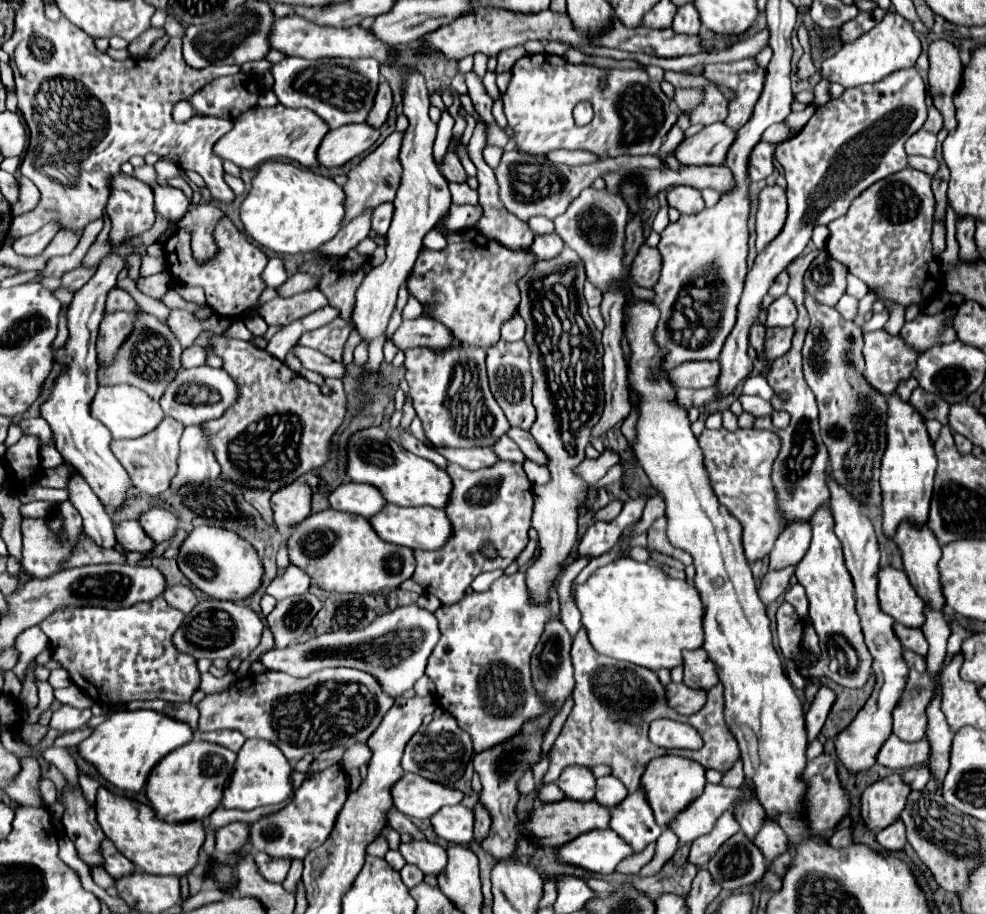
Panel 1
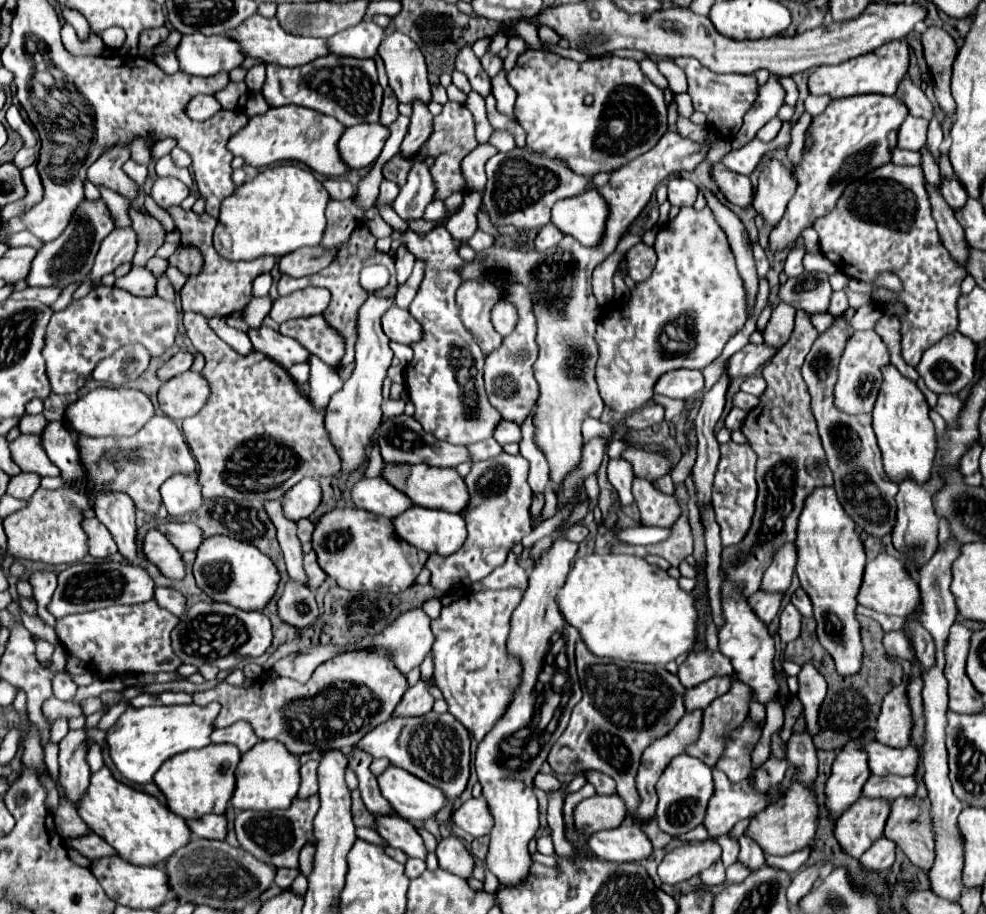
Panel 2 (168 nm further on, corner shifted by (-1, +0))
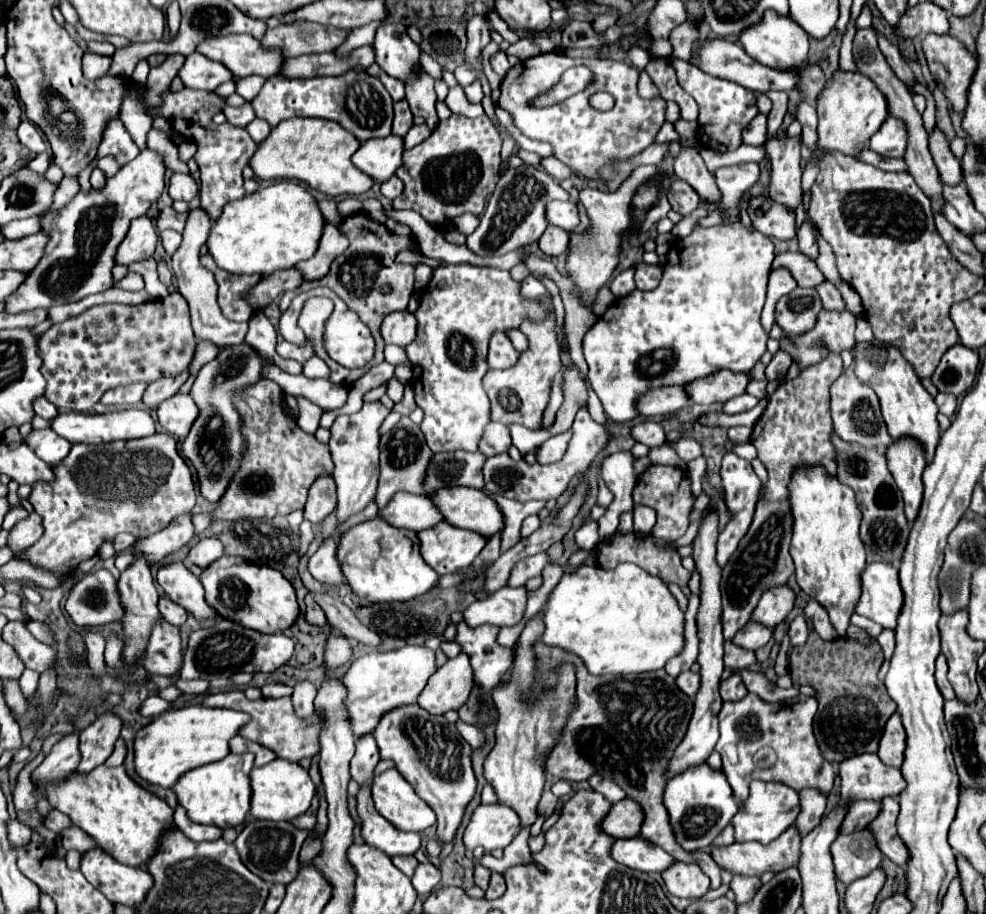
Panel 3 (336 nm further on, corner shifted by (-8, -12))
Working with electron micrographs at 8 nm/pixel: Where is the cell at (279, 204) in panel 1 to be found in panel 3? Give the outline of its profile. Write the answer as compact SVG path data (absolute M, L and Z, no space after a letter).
M278 182L226 204L214 220L206 246L218 268L232 274L272 274L308 260L316 252L324 222L314 196L296 182Z

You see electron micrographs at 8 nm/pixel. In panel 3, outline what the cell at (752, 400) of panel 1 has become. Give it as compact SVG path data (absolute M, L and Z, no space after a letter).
M740 394L740 396L724 402L724 408L722 408L722 410L724 410L726 414L738 414L738 412L746 412L746 410L754 408L756 404L758 404L758 400L756 400L754 396L750 396L750 394Z

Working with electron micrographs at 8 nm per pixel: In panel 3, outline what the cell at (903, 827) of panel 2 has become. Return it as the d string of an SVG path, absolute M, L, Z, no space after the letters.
M886 796L882 798L880 814L876 816L876 820L872 820L872 824L868 824L866 830L874 834L880 852L888 856L894 864L904 868L908 862L908 850L904 848L904 842L896 832L896 816L898 816L898 802L896 798Z

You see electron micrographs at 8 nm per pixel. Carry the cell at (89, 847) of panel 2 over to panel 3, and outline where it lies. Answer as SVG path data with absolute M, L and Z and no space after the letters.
M70 826L70 828L62 830L62 842L64 842L66 850L72 850L74 848L80 854L84 854L86 850L96 848L96 842L88 834L80 832L80 828L76 828L76 826Z

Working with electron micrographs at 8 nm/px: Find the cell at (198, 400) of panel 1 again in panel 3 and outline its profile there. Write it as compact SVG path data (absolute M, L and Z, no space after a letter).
M174 394L158 406L156 414L160 426L168 434L172 434L174 438L184 438L198 416L198 406L190 398L190 394Z

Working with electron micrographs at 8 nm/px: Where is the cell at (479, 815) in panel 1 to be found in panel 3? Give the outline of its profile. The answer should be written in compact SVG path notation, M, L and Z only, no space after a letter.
M476 866L476 870L474 870L474 884L476 884L478 888L486 890L486 888L488 888L490 874L492 874L490 870L486 870L486 868L482 868L482 866Z

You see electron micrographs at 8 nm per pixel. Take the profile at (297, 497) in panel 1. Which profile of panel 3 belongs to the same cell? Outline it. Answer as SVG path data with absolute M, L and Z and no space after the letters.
M318 476L310 488L310 496L304 508L304 518L312 524L322 522L336 510L336 484L332 476Z

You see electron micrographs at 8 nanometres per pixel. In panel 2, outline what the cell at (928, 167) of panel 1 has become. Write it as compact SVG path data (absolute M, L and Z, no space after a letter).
M893 150L893 164L905 164L905 166L921 166L921 154L911 150Z

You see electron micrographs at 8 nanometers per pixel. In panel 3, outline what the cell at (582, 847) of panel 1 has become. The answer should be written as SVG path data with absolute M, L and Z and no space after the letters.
M642 836L616 840L612 846L612 858L640 872L664 872L674 864L674 858L668 852L644 840Z

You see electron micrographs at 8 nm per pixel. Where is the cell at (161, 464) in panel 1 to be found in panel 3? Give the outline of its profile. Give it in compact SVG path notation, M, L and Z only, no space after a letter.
M164 432L136 440L116 440L112 444L74 444L70 448L70 454L58 466L54 466L52 472L56 472L56 480L48 484L32 484L28 498L32 508L42 516L46 532L18 560L48 566L48 570L62 576L68 576L80 562L96 556L104 540L114 540L122 532L130 532L138 538L150 536L166 528L176 516L190 514L196 504L192 474L178 454L176 438Z

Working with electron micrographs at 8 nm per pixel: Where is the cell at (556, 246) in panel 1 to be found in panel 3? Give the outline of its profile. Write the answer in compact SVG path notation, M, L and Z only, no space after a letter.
M550 224L544 230L544 236L540 236L538 246L546 256L560 256L568 250L568 240L570 240L568 232L564 232L562 228L556 228L556 226Z

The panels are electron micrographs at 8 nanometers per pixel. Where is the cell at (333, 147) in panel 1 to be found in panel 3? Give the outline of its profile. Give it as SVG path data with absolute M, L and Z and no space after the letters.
M386 136L386 138L372 138L360 146L360 150L352 156L352 162L368 176L378 182L388 180L396 174L402 164L404 154L404 140L400 136Z

